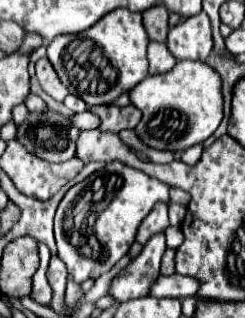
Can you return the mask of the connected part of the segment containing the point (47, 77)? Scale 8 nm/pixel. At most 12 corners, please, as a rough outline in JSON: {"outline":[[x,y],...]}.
{"outline":[[39,58],[37,78],[43,90],[63,102],[69,92],[49,58]]}

